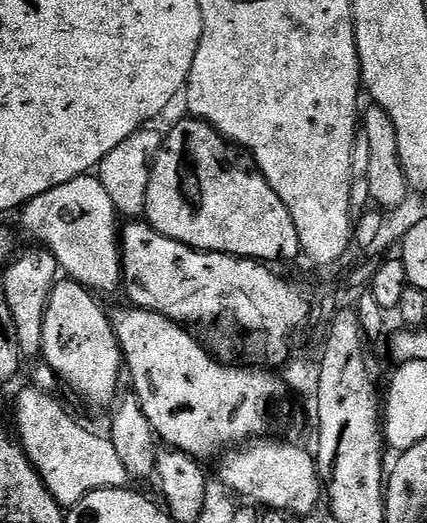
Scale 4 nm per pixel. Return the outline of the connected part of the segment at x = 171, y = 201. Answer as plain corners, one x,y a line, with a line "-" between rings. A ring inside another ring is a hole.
184,118
162,139
161,149
152,157
147,168
145,182
145,215
144,219
159,234
175,242
183,242
198,252
226,252
228,256
244,256
250,260
260,260
277,266
280,260
293,260
301,256
299,234
287,206
279,202
279,194
260,172
233,164
229,168
229,184
217,184
217,171
221,164
217,159
221,152
217,149
218,134
210,124
196,118

